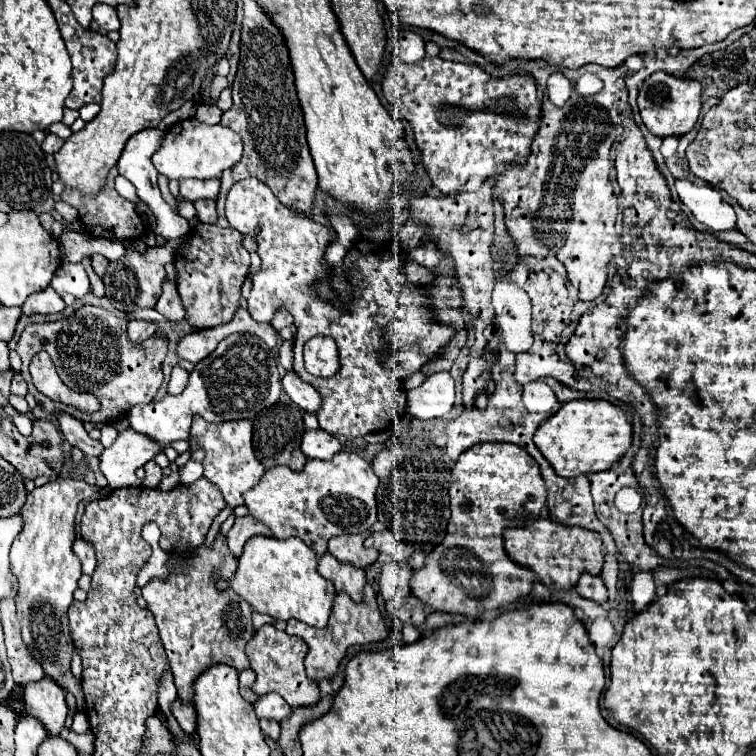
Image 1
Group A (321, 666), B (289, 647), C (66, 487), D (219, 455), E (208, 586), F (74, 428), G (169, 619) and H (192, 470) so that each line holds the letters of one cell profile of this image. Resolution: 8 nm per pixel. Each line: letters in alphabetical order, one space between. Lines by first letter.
A
B
C
D
E G
F
H

